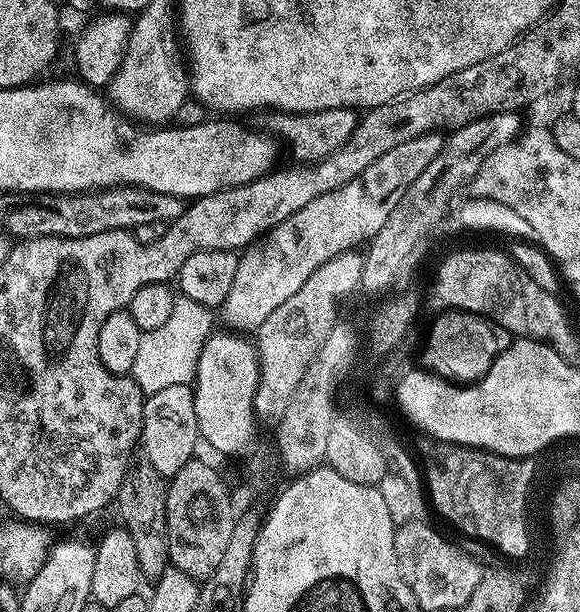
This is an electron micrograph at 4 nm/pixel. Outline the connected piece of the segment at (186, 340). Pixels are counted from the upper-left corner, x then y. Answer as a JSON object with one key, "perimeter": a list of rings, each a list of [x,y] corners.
{"perimeter":[[[178,296],[172,304],[168,320],[164,320],[160,328],[152,328],[142,333],[130,374],[134,383],[142,389],[143,395],[149,396],[161,392],[163,388],[173,388],[175,384],[190,386],[193,383],[200,352],[212,333],[210,314],[211,307],[196,304],[196,300],[191,298]]]}

